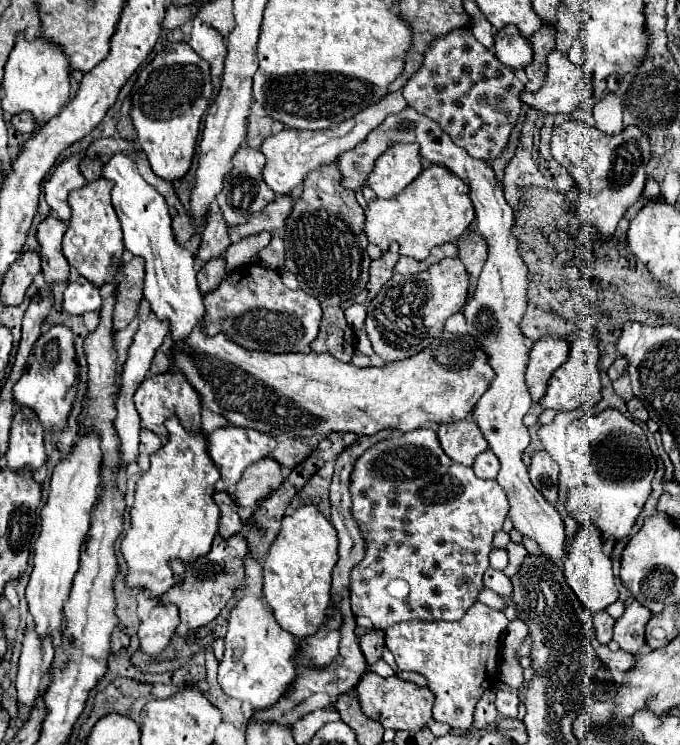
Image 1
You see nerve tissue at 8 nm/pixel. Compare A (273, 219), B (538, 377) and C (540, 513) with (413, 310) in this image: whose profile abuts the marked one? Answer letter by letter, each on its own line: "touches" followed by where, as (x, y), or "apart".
A: apart
B: apart
C: touches (466, 302)

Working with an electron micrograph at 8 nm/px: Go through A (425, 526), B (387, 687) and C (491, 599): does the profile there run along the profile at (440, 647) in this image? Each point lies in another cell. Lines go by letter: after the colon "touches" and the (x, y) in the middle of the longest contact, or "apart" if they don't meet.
A: touches (431, 621)
B: touches (433, 701)
C: touches (490, 605)

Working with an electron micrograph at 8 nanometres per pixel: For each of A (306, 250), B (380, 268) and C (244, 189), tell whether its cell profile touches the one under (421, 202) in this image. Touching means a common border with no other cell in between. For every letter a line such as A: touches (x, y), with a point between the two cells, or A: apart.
A: touches (364, 227)
B: touches (398, 248)
C: apart

